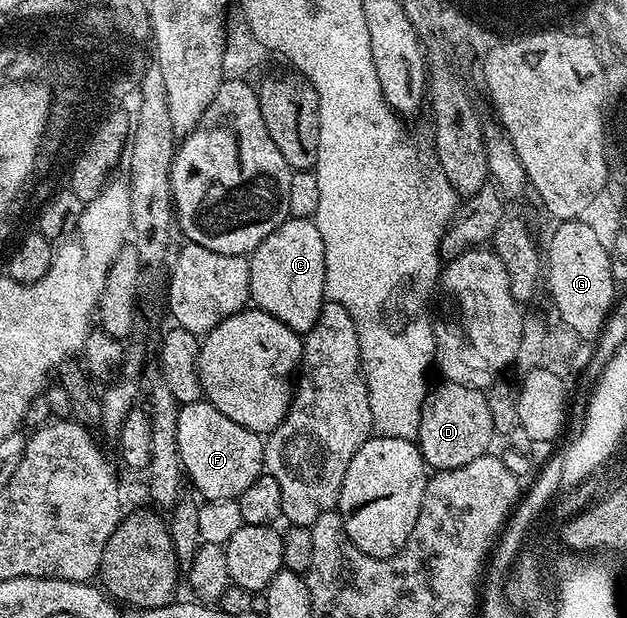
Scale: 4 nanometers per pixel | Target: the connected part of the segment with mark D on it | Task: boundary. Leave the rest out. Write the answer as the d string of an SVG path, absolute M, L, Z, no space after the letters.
M441 382L425 393L419 430L415 441L430 469L442 472L467 466L475 458L490 451L489 443L495 440L491 422L491 406L487 406L485 392L480 388Z

